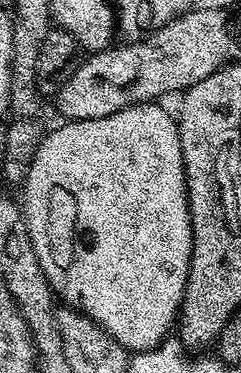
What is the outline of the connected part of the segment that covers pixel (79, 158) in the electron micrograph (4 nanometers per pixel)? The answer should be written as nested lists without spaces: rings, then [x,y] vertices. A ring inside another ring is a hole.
[[[161,102],[137,103],[128,109],[120,109],[120,113],[112,113],[108,117],[96,117],[95,119],[72,119],[63,122],[63,127],[58,127],[54,132],[47,134],[43,138],[42,144],[36,149],[36,157],[32,161],[32,165],[26,174],[24,190],[26,190],[26,203],[24,202],[24,214],[26,216],[26,228],[30,231],[32,237],[32,245],[36,249],[36,257],[40,261],[40,269],[44,269],[44,273],[50,282],[50,289],[55,296],[65,306],[72,307],[76,311],[83,311],[92,321],[96,321],[108,332],[111,337],[121,347],[125,347],[131,353],[140,351],[151,351],[153,347],[159,347],[163,339],[171,334],[172,328],[175,326],[176,320],[179,318],[182,309],[182,298],[184,297],[184,289],[188,281],[188,273],[190,272],[190,258],[192,257],[192,221],[190,220],[190,202],[186,196],[186,174],[184,173],[184,161],[182,160],[182,150],[180,149],[180,133],[178,132],[178,121],[173,114],[170,115],[162,108]]]

